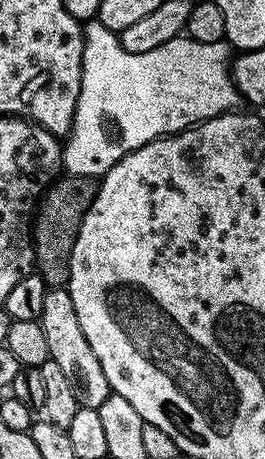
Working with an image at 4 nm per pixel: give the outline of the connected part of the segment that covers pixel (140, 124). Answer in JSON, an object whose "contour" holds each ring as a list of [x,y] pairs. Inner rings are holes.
{"contour":[[[98,19],[88,21],[83,25],[83,70],[81,71],[81,91],[77,99],[77,111],[73,115],[71,131],[65,138],[63,145],[62,172],[69,177],[89,177],[102,179],[112,167],[127,153],[148,145],[150,141],[156,141],[158,137],[166,137],[172,133],[180,133],[183,129],[189,129],[192,125],[200,125],[202,121],[208,121],[210,117],[219,117],[222,113],[230,113],[240,104],[239,92],[235,90],[235,81],[231,78],[231,62],[233,60],[232,46],[226,40],[217,43],[197,43],[193,38],[180,35],[169,39],[169,43],[161,43],[161,47],[153,47],[153,51],[145,51],[141,55],[133,55],[121,47],[118,36],[109,27],[105,27]]]}

